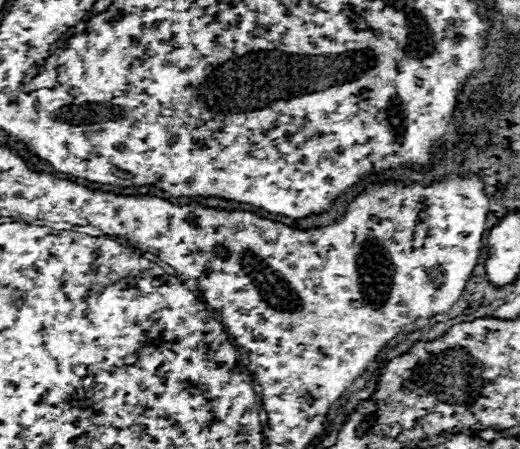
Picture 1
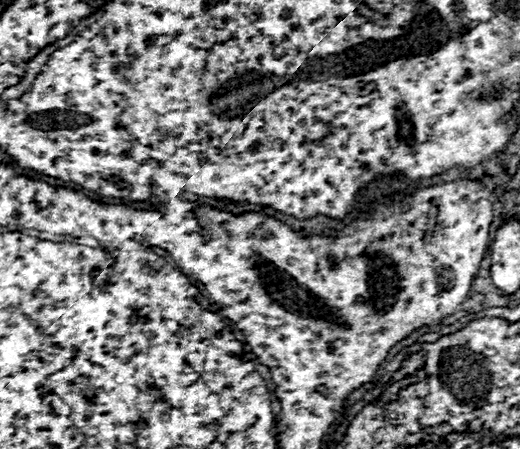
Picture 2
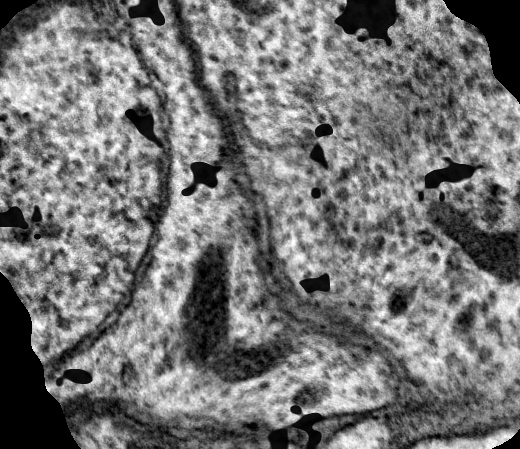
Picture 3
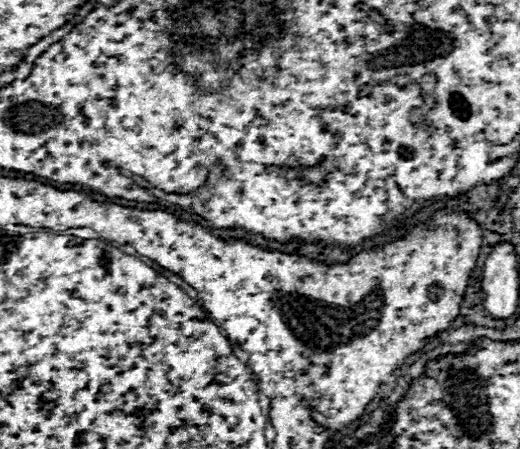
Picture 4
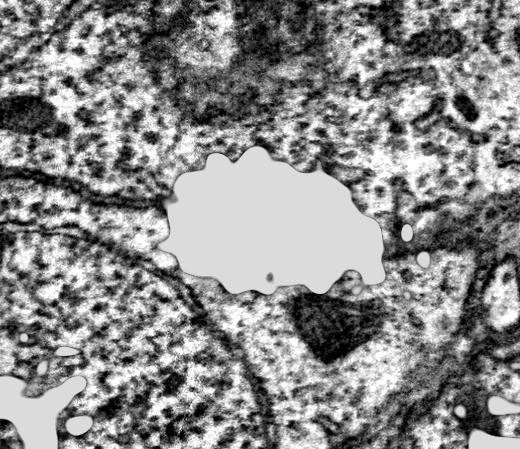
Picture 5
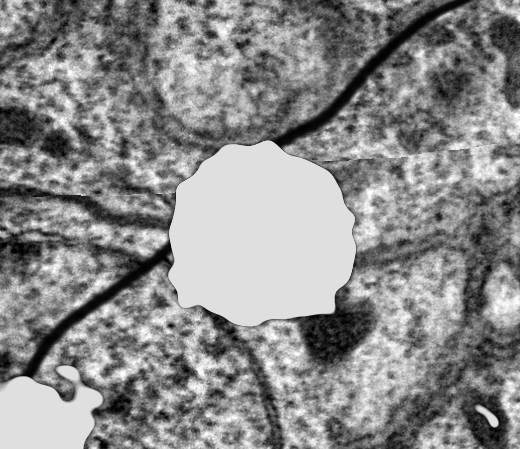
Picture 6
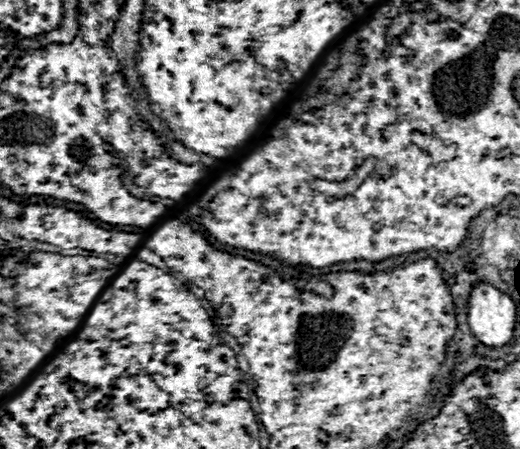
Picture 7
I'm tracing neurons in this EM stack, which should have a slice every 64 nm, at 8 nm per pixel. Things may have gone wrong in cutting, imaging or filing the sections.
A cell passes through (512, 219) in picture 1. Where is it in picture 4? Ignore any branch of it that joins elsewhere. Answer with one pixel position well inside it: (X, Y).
(500, 282)

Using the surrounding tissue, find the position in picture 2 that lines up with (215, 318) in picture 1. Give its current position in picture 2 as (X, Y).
(218, 310)

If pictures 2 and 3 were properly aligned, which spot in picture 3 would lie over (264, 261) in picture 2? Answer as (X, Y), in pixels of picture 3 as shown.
(227, 238)

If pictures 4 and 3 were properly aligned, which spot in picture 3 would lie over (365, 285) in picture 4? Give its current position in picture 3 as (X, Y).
(265, 345)

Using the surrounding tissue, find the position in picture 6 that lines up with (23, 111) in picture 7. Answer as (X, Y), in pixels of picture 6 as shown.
(0, 109)

